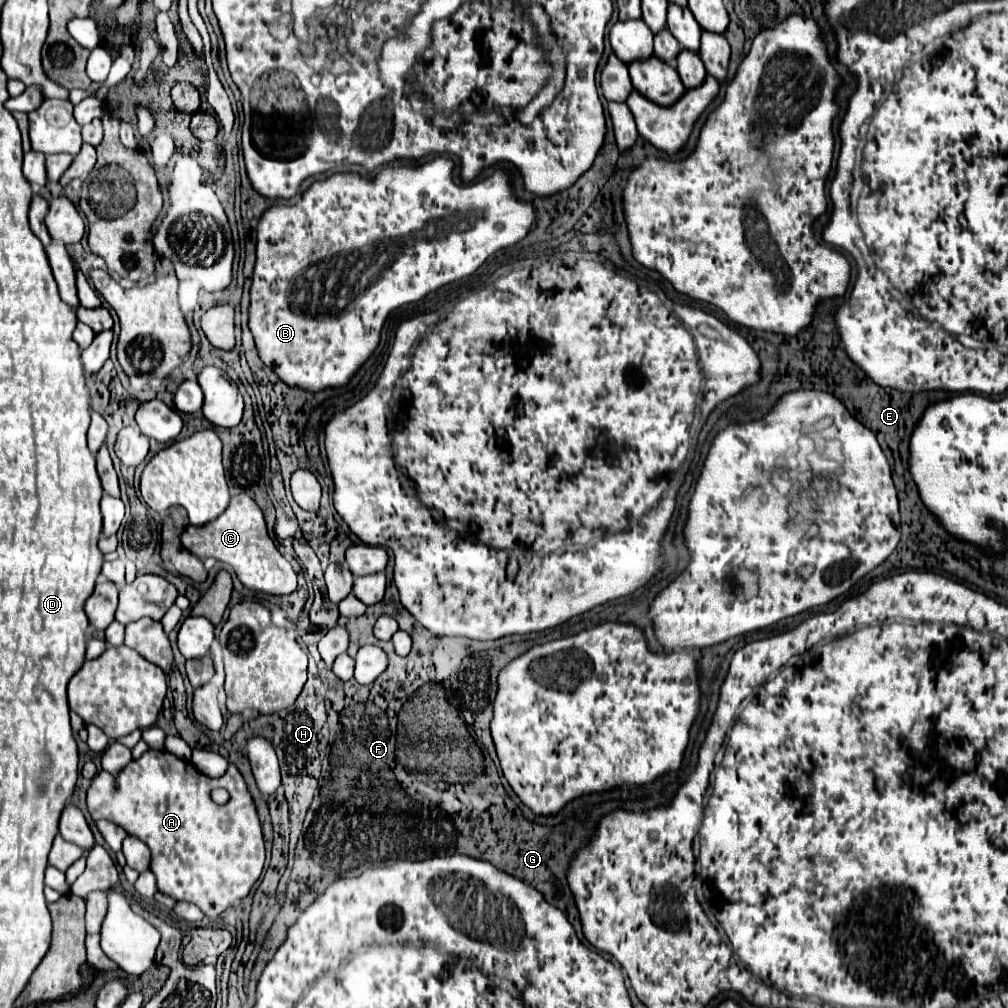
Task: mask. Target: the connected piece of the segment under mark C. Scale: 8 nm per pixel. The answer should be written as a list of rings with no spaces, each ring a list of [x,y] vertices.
[[[247,494],[233,496],[227,510],[209,524],[205,526],[189,524],[181,534],[181,544],[201,560],[217,558],[229,564],[235,570],[241,584],[247,586],[249,590],[267,594],[291,594],[297,588],[297,574],[275,548],[275,542],[267,532],[261,508]]]

